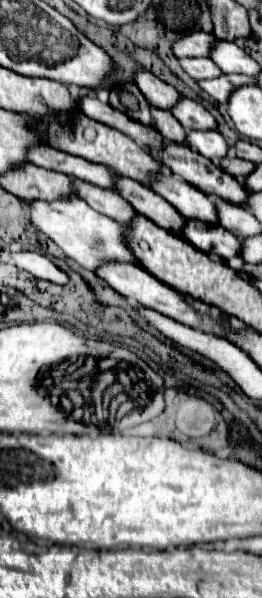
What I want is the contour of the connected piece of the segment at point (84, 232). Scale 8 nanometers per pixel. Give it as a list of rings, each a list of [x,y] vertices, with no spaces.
[[[67,199],[59,203],[43,203],[43,201],[27,201],[29,203],[29,217],[33,225],[43,231],[47,237],[51,237],[67,257],[77,261],[79,265],[87,269],[95,269],[101,263],[131,263],[131,265],[141,265],[139,259],[133,255],[133,251],[125,243],[127,229],[113,221],[107,215],[97,213],[91,209],[83,199]]]

